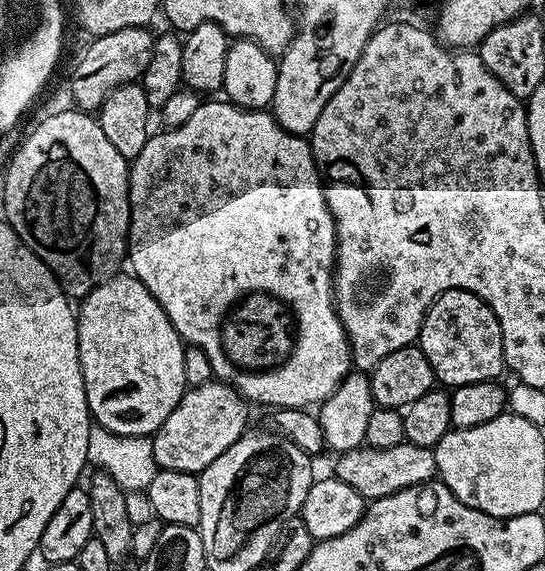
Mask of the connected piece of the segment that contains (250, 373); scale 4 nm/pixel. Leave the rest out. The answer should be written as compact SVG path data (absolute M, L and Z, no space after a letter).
M213 99L202 100L200 107L195 111L195 115L191 115L191 119L187 119L187 123L183 123L174 129L165 129L160 131L161 133L154 132L146 146L143 147L143 151L140 151L138 157L131 161L129 166L129 247L127 250L127 261L128 264L133 264L133 269L131 269L132 276L138 277L147 287L147 291L151 291L151 295L161 304L163 311L167 311L167 319L171 319L171 323L175 327L177 334L181 336L181 340L199 347L199 351L203 351L203 355L207 355L208 361L211 362L211 371L214 378L224 381L225 384L237 390L245 398L246 402L252 403L254 406L256 406L255 404L269 405L268 407L273 409L309 409L310 407L320 406L321 402L326 401L337 390L341 380L351 371L354 360L349 344L349 334L346 333L345 327L339 319L335 304L337 224L333 221L329 204L325 198L323 178L320 169L317 168L317 160L313 158L313 147L310 138L300 133L287 131L273 118L272 112L263 109L243 109L240 105L235 105L228 99L220 99L221 101L209 100Z

